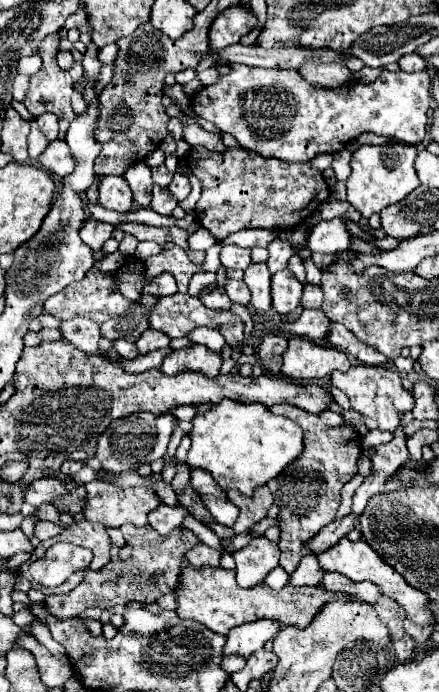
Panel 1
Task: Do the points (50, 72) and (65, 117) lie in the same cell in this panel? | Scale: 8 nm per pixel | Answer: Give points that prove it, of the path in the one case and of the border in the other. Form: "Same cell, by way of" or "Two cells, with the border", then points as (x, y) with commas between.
Same cell, by way of (58, 96)

